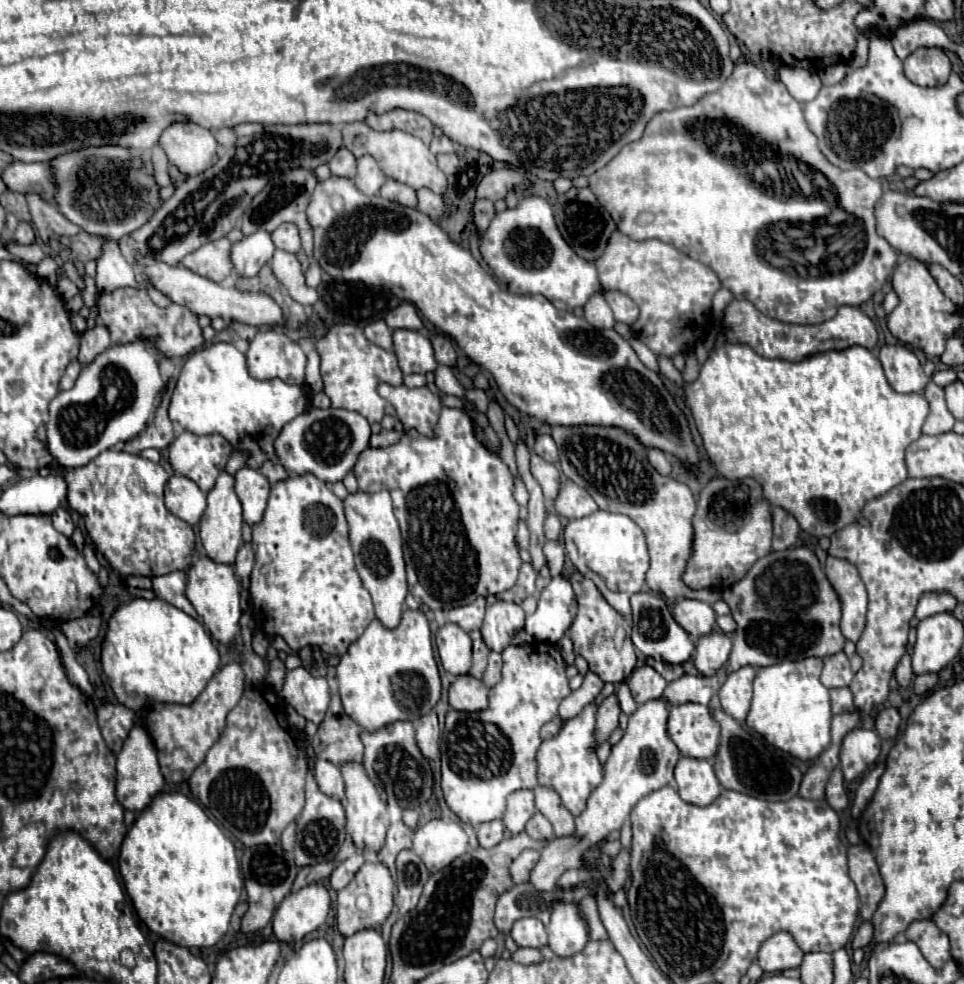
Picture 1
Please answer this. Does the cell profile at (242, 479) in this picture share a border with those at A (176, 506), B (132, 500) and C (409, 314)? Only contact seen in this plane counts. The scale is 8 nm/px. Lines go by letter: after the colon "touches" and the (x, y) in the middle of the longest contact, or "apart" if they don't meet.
A: apart
B: apart
C: apart

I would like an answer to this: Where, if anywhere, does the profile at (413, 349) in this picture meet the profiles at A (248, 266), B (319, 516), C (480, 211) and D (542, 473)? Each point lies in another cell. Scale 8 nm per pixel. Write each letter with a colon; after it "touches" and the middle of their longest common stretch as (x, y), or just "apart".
A: apart
B: apart
C: apart
D: apart

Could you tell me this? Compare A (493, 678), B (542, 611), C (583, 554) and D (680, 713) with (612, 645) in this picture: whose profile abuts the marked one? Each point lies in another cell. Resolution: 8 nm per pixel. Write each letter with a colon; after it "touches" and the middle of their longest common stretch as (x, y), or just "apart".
A: apart
B: touches (576, 602)
C: touches (602, 595)
D: apart

